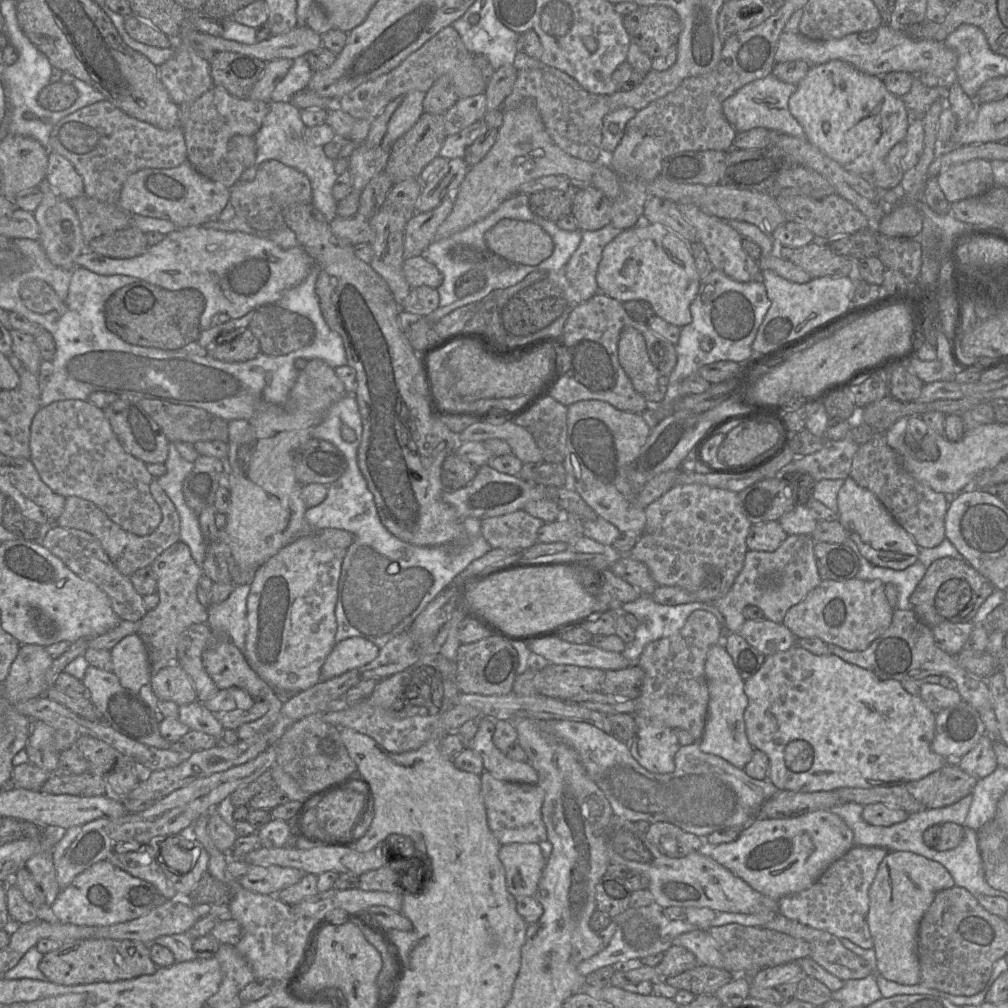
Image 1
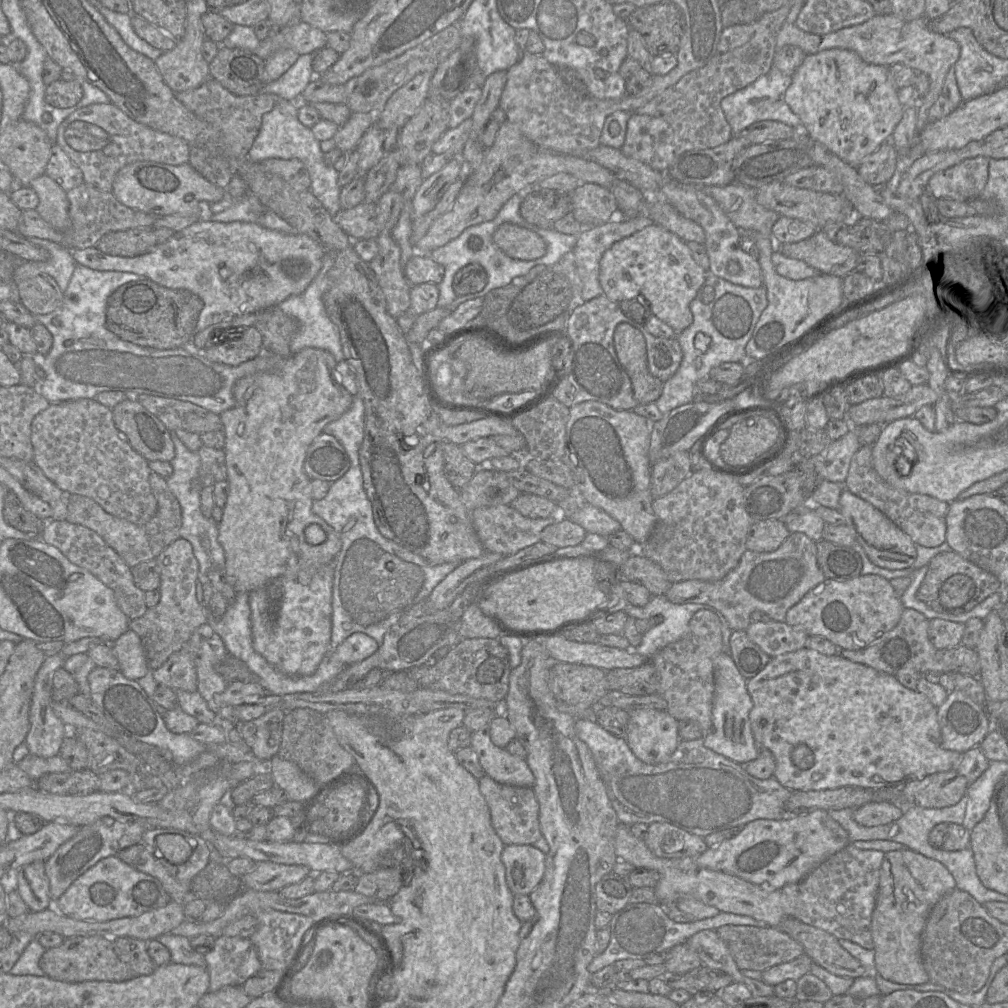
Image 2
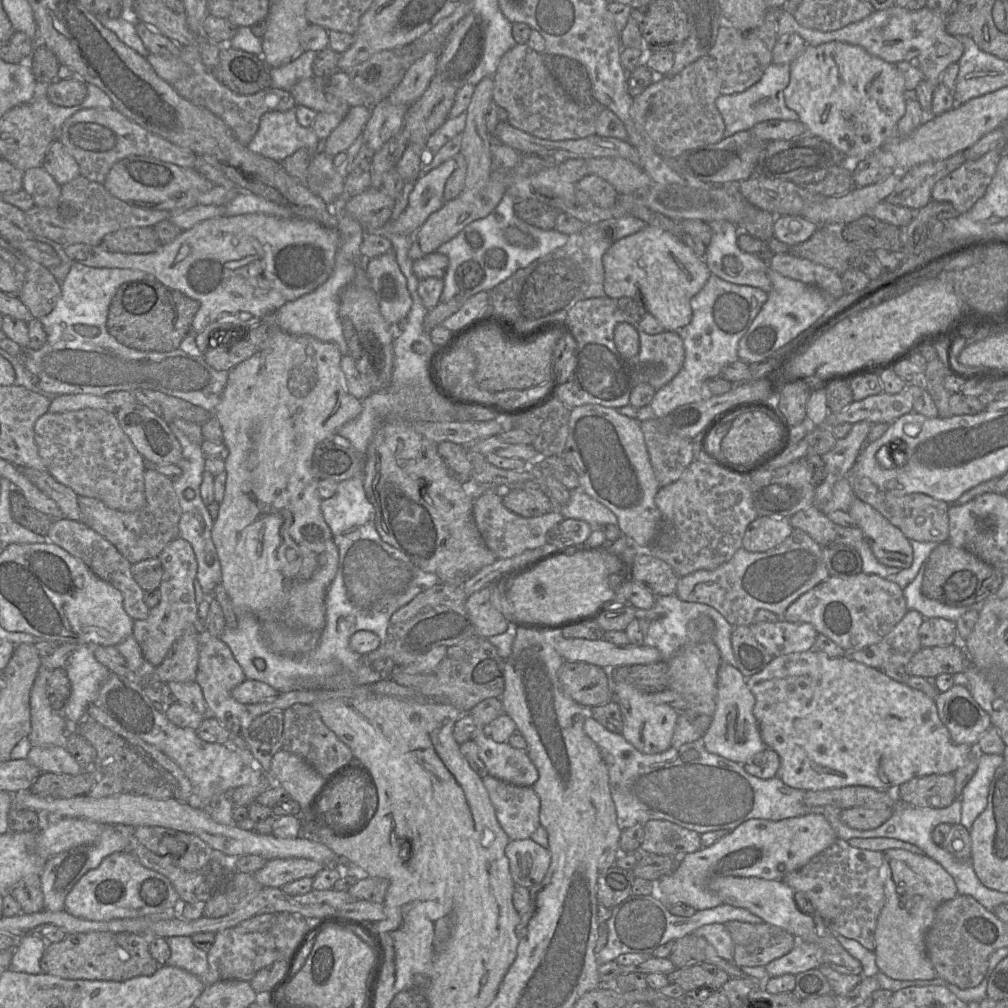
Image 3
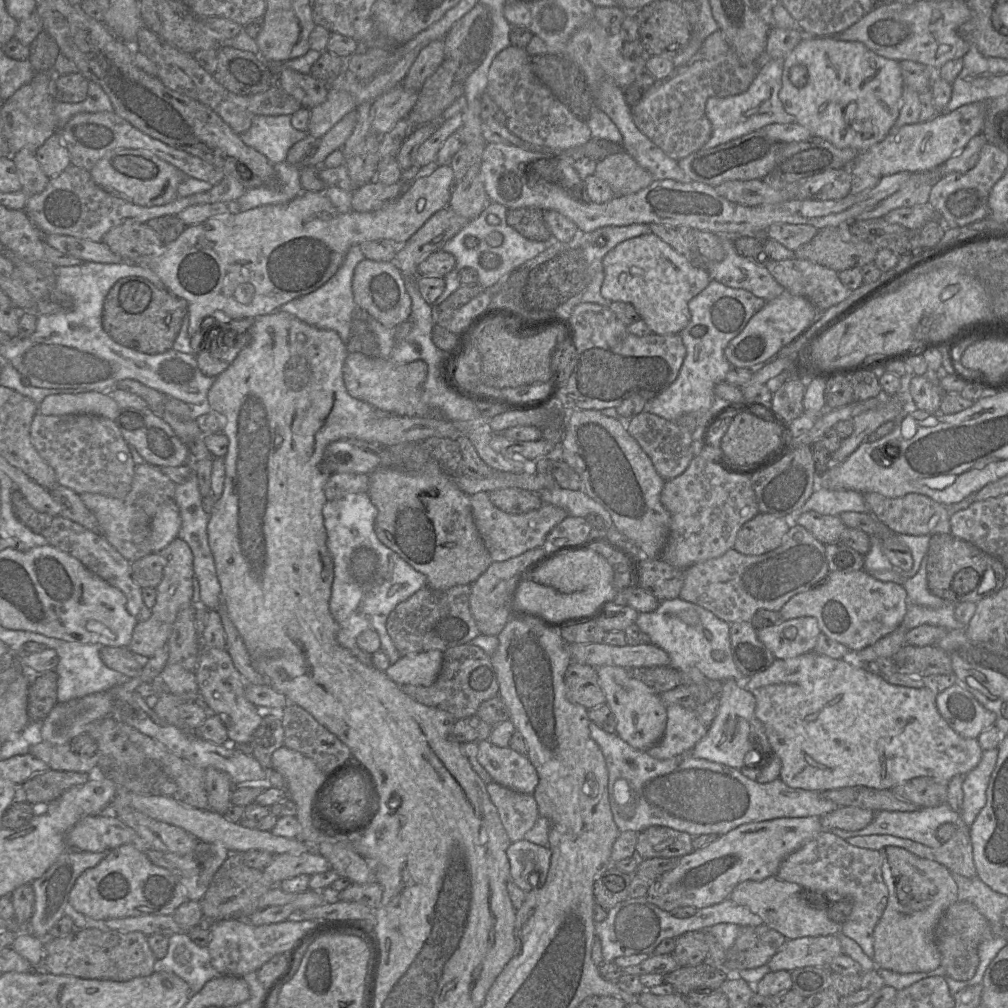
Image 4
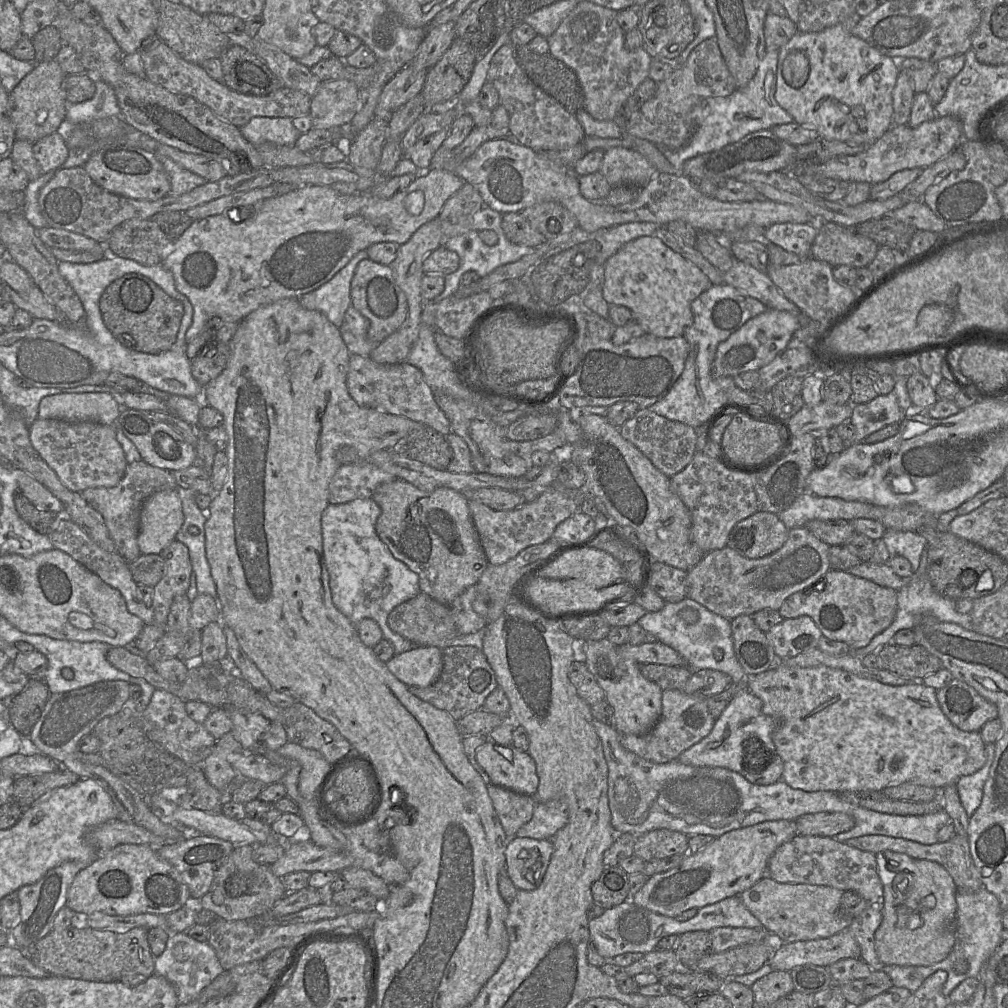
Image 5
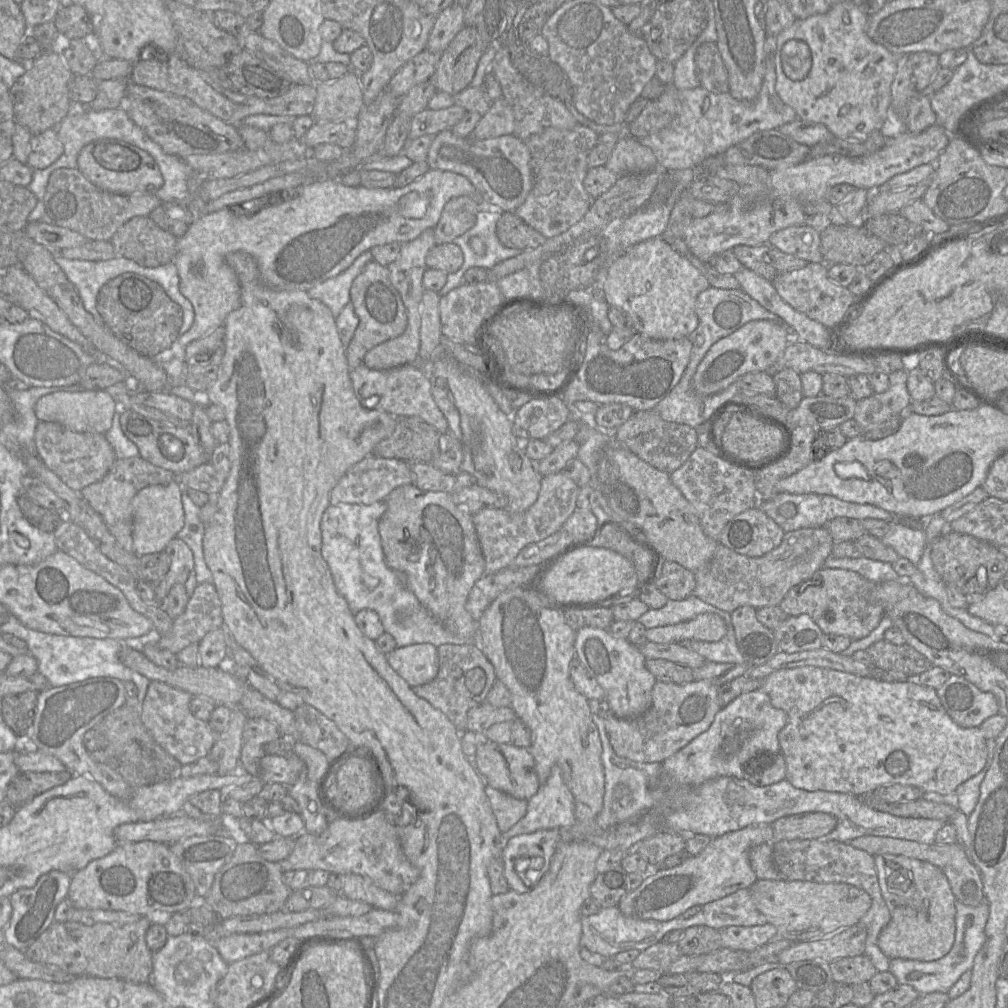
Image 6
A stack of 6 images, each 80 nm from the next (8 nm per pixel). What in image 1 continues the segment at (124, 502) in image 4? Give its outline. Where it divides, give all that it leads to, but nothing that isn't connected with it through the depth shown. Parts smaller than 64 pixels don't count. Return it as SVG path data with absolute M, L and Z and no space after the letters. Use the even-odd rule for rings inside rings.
M157 479L151 482L150 492L161 509L162 521L149 535L137 536L124 530L96 504L77 496L65 497L64 510L54 524L63 528L83 530L95 536L115 567L123 575L130 577L138 569L151 565L167 548L180 541L180 517L174 503L158 484Z

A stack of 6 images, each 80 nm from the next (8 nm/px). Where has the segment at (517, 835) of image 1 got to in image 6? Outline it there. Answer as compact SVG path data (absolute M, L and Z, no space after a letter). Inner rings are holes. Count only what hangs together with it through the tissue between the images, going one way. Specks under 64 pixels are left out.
M489 785L485 786L485 794L502 833L511 829L527 812L527 800L514 798Z

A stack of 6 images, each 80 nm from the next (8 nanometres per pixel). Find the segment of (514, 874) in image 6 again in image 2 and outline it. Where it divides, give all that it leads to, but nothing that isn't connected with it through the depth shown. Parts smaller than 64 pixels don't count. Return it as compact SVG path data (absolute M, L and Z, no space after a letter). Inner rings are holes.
M506 845L501 860L507 885L514 895L530 895L544 877L546 854L534 845Z

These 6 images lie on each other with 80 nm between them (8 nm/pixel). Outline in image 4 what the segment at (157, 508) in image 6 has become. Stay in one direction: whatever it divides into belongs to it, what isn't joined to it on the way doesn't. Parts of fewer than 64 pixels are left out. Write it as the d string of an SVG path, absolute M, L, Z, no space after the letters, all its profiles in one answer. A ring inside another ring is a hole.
M175 500L160 506L151 523L153 553L160 552L177 537L181 524L180 510Z

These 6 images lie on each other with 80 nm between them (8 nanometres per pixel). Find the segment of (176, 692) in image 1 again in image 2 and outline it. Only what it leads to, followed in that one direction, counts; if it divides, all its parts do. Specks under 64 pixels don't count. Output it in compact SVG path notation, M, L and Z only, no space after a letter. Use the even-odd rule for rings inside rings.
M186 643L174 652L167 661L153 671L153 677L158 685L188 692L197 691L197 672L193 658L186 648Z

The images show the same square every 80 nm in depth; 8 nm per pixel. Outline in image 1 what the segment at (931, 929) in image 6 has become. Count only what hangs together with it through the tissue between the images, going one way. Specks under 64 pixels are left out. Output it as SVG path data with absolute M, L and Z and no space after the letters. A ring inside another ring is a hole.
M910 851L888 852L869 888L867 922L878 974L901 985L921 982L917 955L920 921L936 894L954 885L953 877L942 864Z

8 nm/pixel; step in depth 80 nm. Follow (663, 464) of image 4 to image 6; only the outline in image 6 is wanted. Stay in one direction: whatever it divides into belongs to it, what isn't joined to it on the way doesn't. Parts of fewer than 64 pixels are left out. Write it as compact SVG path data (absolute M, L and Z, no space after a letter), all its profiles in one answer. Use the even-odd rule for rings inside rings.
M655 410L636 411L615 431L616 442L627 447L651 466L671 474L680 468L698 447L696 428L664 420Z

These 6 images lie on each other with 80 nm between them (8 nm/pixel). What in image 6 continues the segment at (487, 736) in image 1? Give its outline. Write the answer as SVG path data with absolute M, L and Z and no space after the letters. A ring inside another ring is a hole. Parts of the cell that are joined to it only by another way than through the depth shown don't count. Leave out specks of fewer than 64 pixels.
M489 740L477 747L476 763L480 772L487 778L489 786L514 798L529 800L540 787L534 757L528 748L518 747L513 743L504 744Z

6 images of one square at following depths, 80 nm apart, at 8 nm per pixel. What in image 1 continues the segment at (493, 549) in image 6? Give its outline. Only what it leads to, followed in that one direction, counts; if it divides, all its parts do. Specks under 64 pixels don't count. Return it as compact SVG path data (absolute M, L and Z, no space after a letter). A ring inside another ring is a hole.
M524 510L481 520L481 532L492 549L524 550L537 541L537 531L546 522Z

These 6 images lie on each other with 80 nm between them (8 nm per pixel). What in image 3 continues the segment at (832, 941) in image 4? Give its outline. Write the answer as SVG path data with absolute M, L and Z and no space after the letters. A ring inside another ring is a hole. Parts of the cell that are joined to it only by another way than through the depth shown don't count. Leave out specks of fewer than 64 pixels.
M798 941L795 947L784 956L765 966L768 977L785 974L797 975L823 965L823 950L815 943Z

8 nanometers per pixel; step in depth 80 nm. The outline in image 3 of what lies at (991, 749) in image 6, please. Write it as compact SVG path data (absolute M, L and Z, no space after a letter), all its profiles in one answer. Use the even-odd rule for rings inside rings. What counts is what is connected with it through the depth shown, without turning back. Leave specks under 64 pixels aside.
M979 754L978 767L963 788L961 796L961 824L970 830L975 819L985 810L995 771L1003 763L1003 755Z

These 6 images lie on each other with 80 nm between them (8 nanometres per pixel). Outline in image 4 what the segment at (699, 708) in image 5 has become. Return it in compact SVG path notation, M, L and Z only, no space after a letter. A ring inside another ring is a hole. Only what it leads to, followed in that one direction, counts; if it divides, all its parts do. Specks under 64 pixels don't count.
M677 704L667 707L667 725L662 739L646 752L656 759L668 759L693 747L705 736L708 727L696 716L694 710Z

